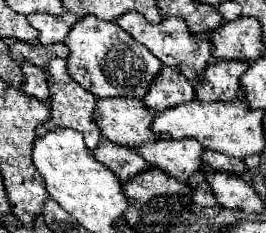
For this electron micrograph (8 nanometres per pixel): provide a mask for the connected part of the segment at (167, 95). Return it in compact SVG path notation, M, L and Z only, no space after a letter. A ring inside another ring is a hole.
M163 67L157 75L157 81L153 81L149 93L143 97L143 103L153 111L165 111L193 99L195 91L185 75L179 69Z

